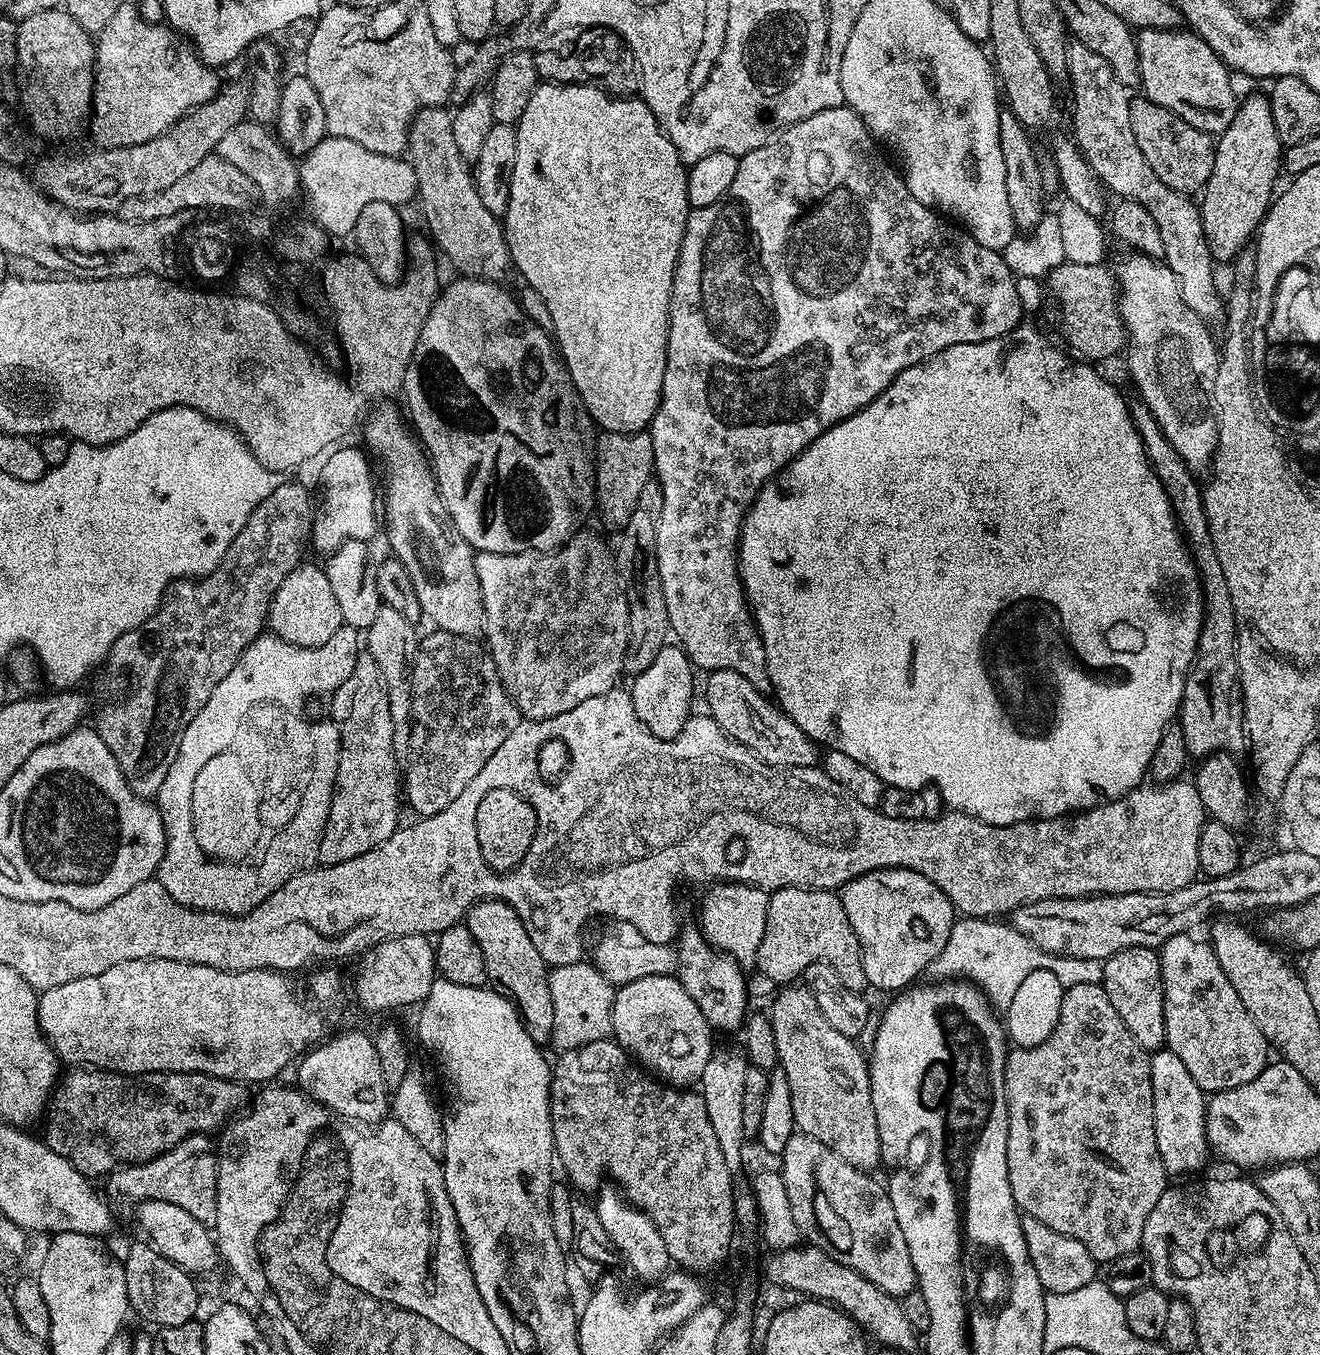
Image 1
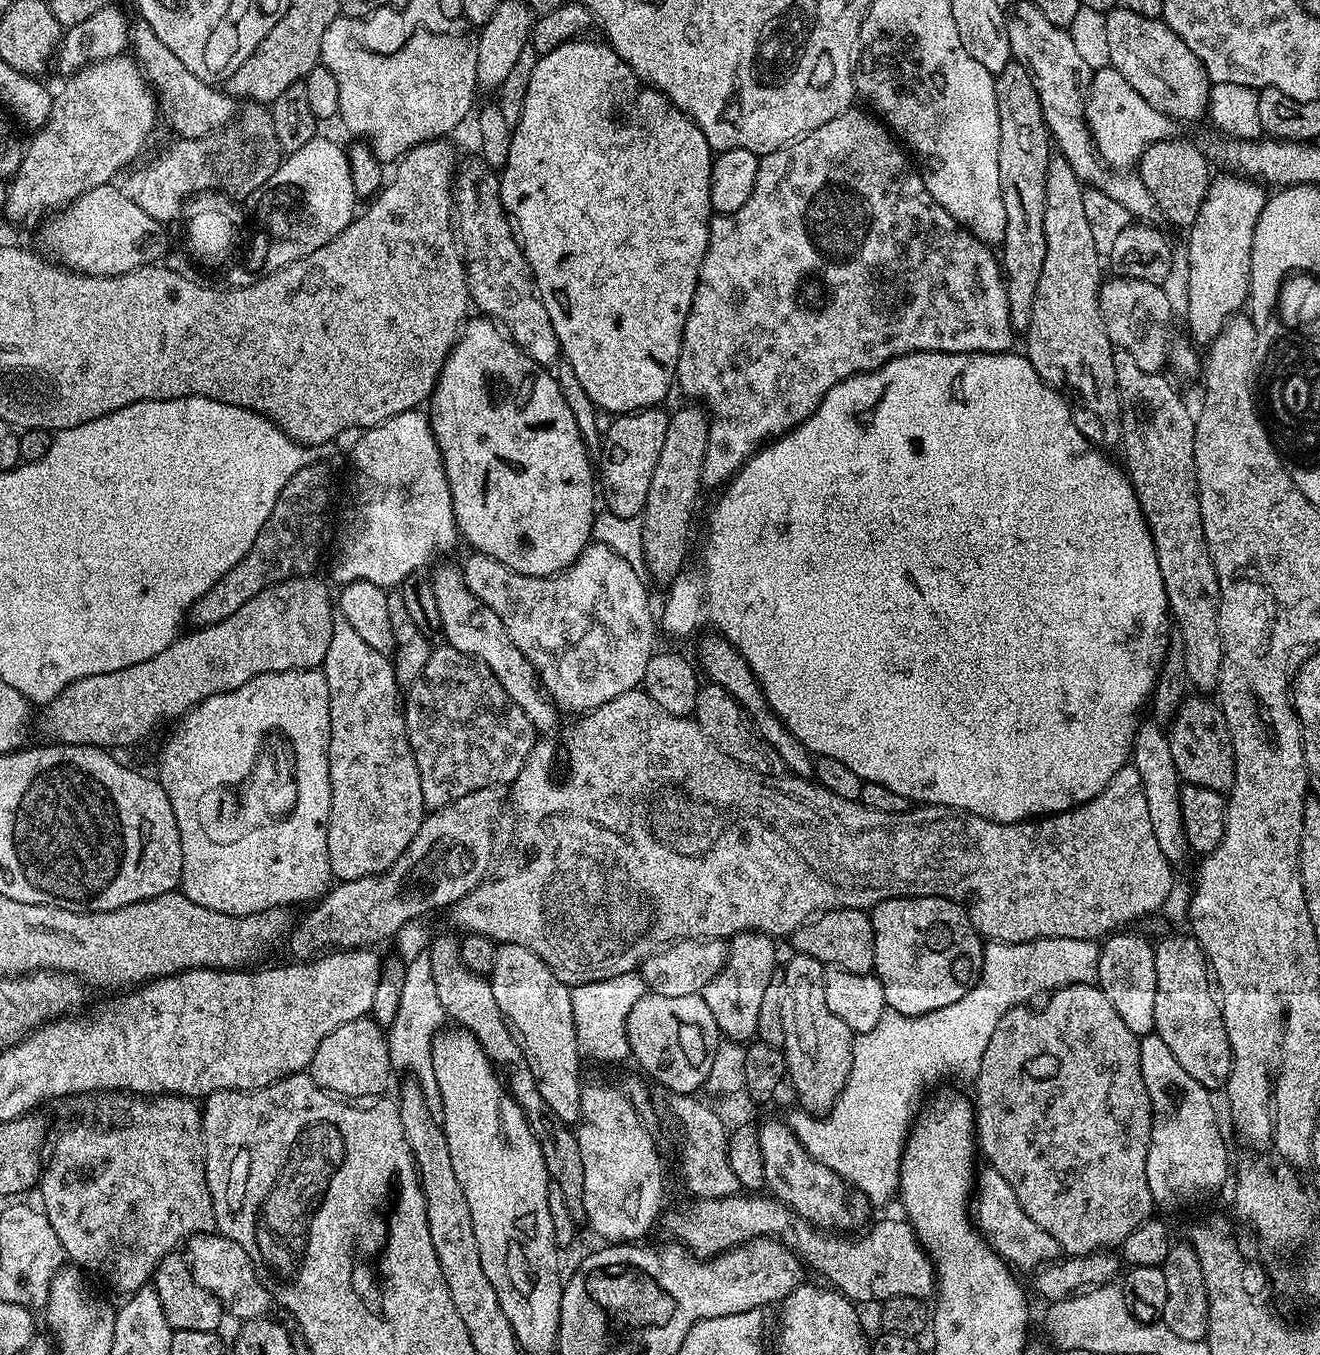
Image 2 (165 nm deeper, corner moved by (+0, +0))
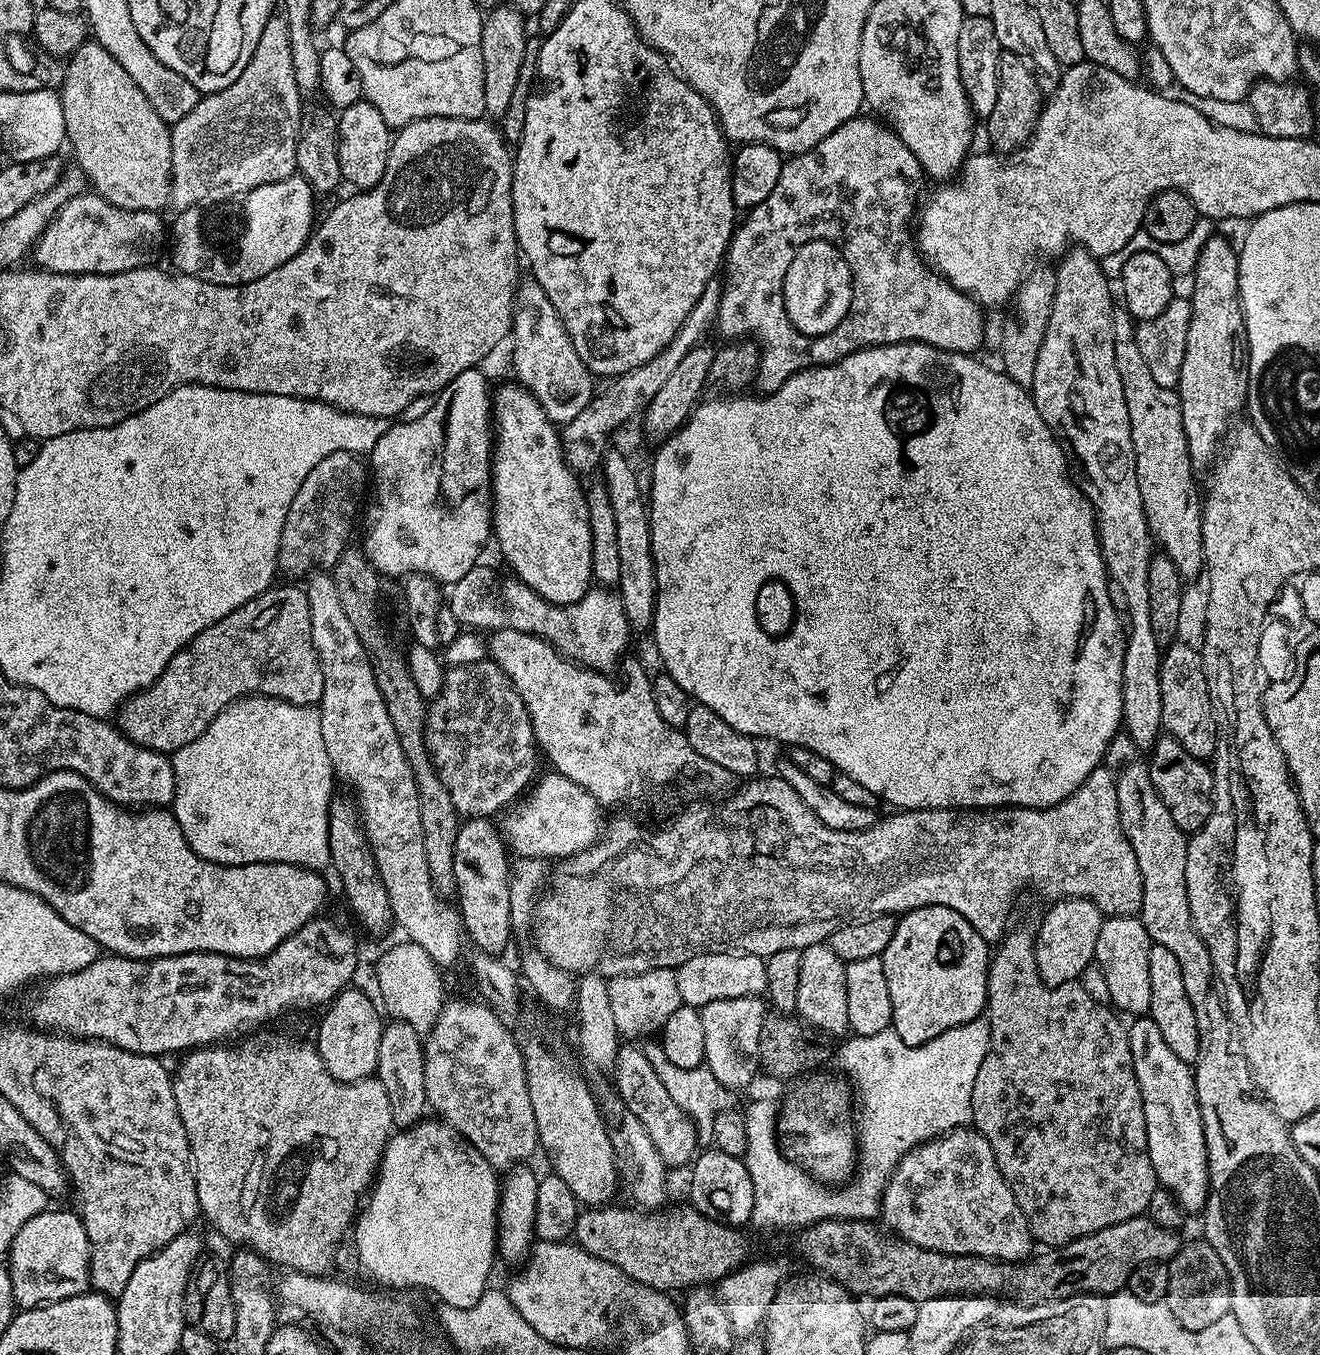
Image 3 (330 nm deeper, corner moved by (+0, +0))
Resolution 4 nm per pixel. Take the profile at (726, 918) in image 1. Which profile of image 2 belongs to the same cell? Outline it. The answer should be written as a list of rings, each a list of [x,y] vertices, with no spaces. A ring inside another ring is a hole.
[[[739,932],[727,941],[728,957],[722,970],[704,987],[702,993],[721,1035],[737,1042],[751,1041],[756,1034],[759,1007],[770,985],[771,975],[778,969],[777,941],[763,932]]]

